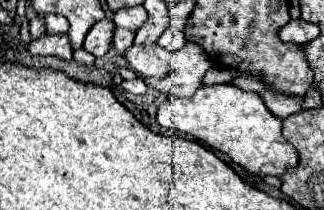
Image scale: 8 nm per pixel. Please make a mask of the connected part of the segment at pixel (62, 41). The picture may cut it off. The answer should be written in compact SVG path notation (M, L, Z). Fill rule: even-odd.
M43 35L41 39L35 39L29 45L29 53L33 53L35 57L59 57L65 61L73 59L73 49L69 45L69 37L67 35Z

